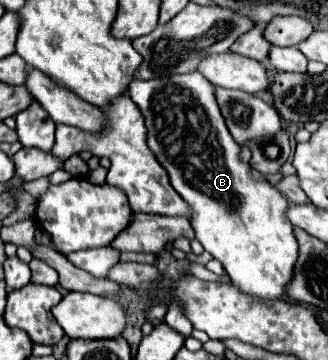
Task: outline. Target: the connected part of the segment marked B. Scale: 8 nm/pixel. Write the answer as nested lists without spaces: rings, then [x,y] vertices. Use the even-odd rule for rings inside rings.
[[[201,72],[167,76],[165,80],[135,80],[129,86],[129,96],[145,116],[149,148],[167,170],[171,186],[193,208],[191,226],[195,238],[223,264],[237,290],[259,300],[285,300],[287,284],[293,280],[293,268],[299,256],[293,226],[285,220],[287,200],[267,180],[263,180],[257,170],[239,160],[239,144],[225,128],[225,120],[221,120],[211,82]]]

